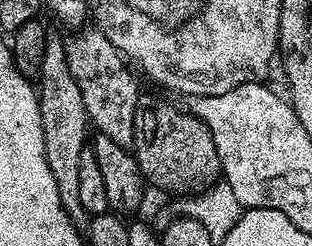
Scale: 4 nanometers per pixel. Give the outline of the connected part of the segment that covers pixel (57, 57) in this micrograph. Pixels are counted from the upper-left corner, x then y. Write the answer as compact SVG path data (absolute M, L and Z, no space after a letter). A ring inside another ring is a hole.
M50 35L46 43L45 56L42 57L42 69L38 80L37 95L39 112L42 113L43 144L46 147L46 161L58 187L59 200L63 208L76 226L87 224L88 214L79 198L79 169L82 153L88 145L86 131L90 122L85 111L80 88L74 82L67 61L66 43L64 39Z

